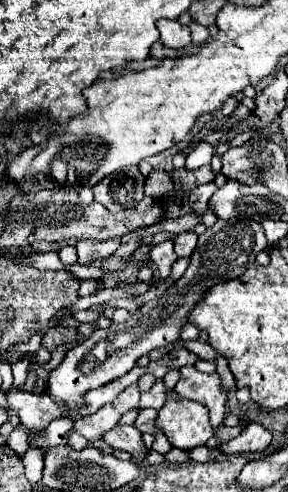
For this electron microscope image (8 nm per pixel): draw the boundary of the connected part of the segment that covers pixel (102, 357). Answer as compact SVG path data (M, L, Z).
M218 219L216 225L206 229L206 233L202 233L198 239L200 243L190 257L190 267L186 269L182 279L178 279L172 287L166 289L160 299L142 305L138 311L132 313L130 321L126 323L112 323L108 329L94 331L90 339L66 353L60 367L54 369L48 379L48 395L54 401L64 403L68 411L84 409L84 395L88 391L104 387L114 379L120 379L136 365L142 355L148 355L152 349L176 343L180 327L186 325L186 317L192 309L192 303L200 301L200 293L204 293L210 285L216 285L218 281L228 281L242 275L246 267L256 261L256 253L264 251L270 245L262 225L248 219Z

